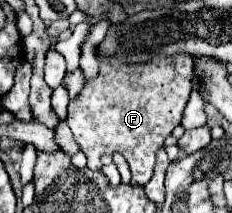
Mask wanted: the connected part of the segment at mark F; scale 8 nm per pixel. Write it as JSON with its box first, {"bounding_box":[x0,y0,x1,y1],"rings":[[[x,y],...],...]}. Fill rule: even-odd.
{"bounding_box":[67,56,193,186],"rings":[[[97,56],[97,60],[101,62],[101,72],[95,80],[85,80],[83,92],[75,100],[71,100],[69,112],[67,112],[67,124],[77,144],[87,156],[89,170],[99,170],[103,154],[119,152],[129,162],[131,184],[145,186],[147,180],[153,176],[157,150],[163,146],[165,138],[173,132],[173,128],[181,122],[189,94],[193,90],[193,84],[191,84],[193,58],[191,56],[157,56],[153,64],[141,64],[137,68],[129,68],[127,64],[121,64],[117,60],[109,60],[109,64],[103,64],[101,56]]]}

